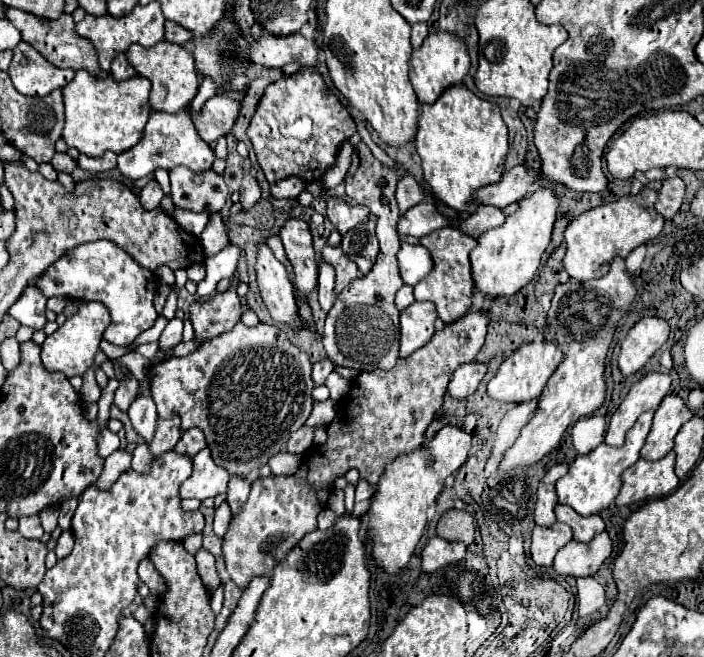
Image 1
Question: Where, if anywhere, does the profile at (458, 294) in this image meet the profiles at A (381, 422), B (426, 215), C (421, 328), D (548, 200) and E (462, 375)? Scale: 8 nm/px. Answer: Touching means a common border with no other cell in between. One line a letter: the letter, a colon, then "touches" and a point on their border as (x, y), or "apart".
A: touches (456, 319)
B: touches (437, 230)
C: touches (432, 302)
D: touches (471, 265)
E: apart

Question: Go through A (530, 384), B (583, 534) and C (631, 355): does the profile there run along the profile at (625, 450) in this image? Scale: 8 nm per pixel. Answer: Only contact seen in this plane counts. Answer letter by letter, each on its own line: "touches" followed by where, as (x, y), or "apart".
A: apart
B: touches (576, 510)
C: apart

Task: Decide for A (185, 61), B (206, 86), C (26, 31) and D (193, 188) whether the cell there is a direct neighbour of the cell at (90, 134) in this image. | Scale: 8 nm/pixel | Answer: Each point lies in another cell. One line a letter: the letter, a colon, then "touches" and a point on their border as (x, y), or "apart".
A: touches (149, 90)
B: apart
C: touches (90, 73)
D: apart

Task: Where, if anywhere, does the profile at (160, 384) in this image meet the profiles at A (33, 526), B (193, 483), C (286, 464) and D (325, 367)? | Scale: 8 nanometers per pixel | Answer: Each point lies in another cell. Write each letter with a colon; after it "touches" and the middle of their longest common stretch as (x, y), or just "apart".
A: apart
B: touches (216, 463)
C: touches (275, 454)
D: touches (311, 375)

